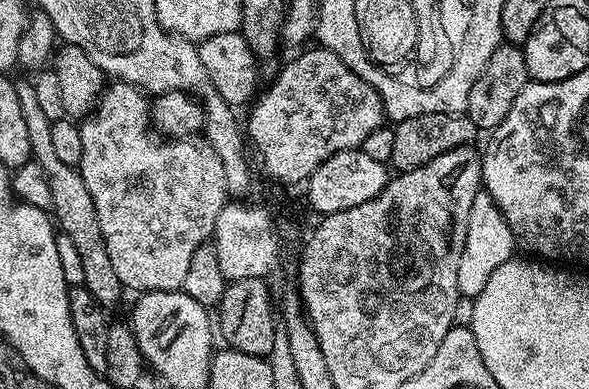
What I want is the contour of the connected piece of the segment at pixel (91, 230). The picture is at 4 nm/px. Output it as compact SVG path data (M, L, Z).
M30 120L29 134L32 137L33 157L39 162L44 169L44 175L47 178L47 190L53 196L53 205L57 208L55 212L55 221L59 226L60 232L70 237L75 248L79 251L85 270L85 288L91 291L91 295L97 301L97 304L106 311L112 311L121 301L121 293L123 294L123 286L119 275L115 275L115 267L111 263L111 255L107 255L107 243L103 239L103 231L99 227L99 215L95 215L95 203L91 203L91 191L87 191L87 183L83 183L80 172L74 166L63 163L63 159L59 159L59 155L55 153L55 147L52 145L51 135L49 134L50 126L44 120Z

